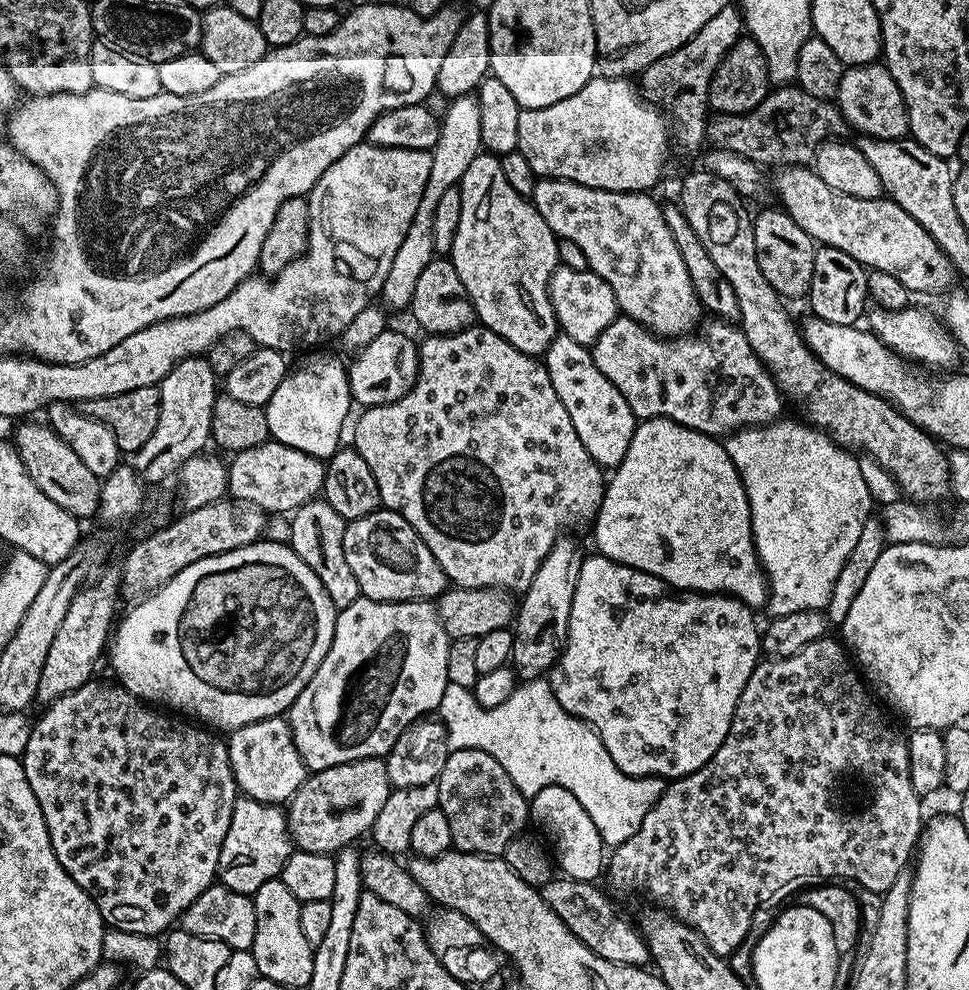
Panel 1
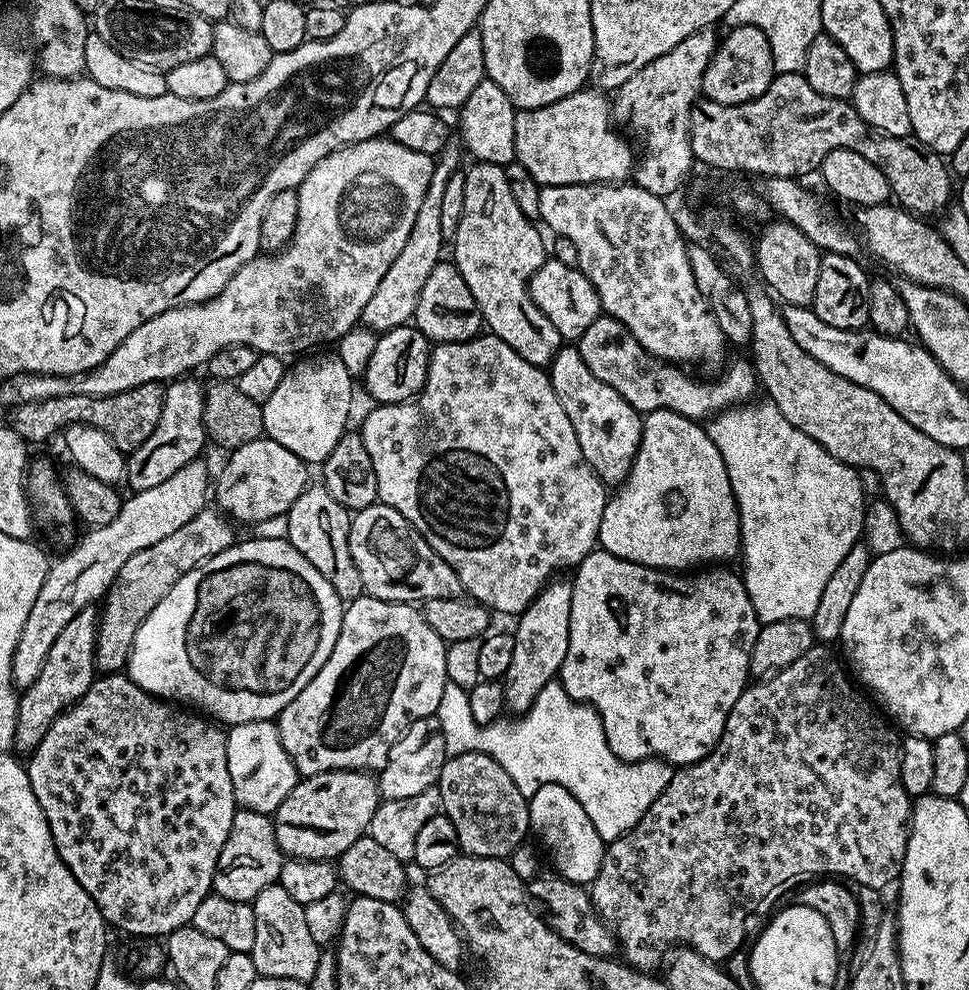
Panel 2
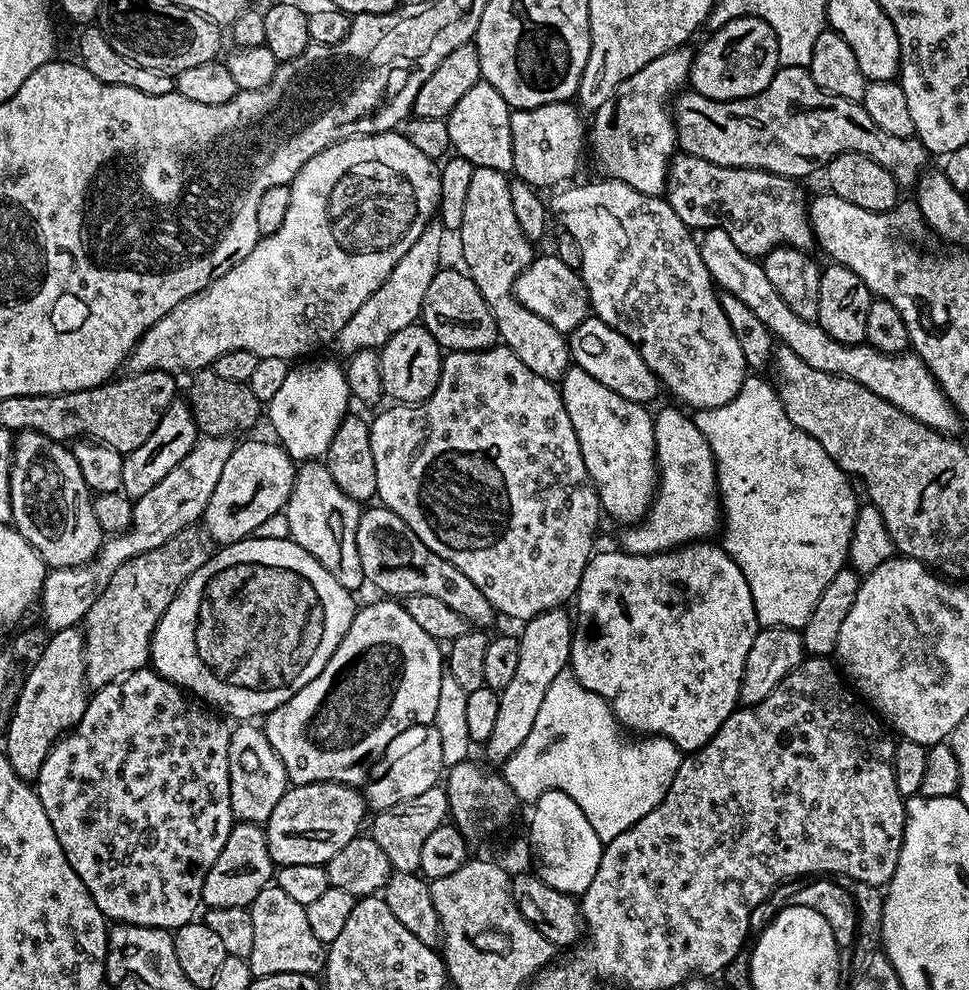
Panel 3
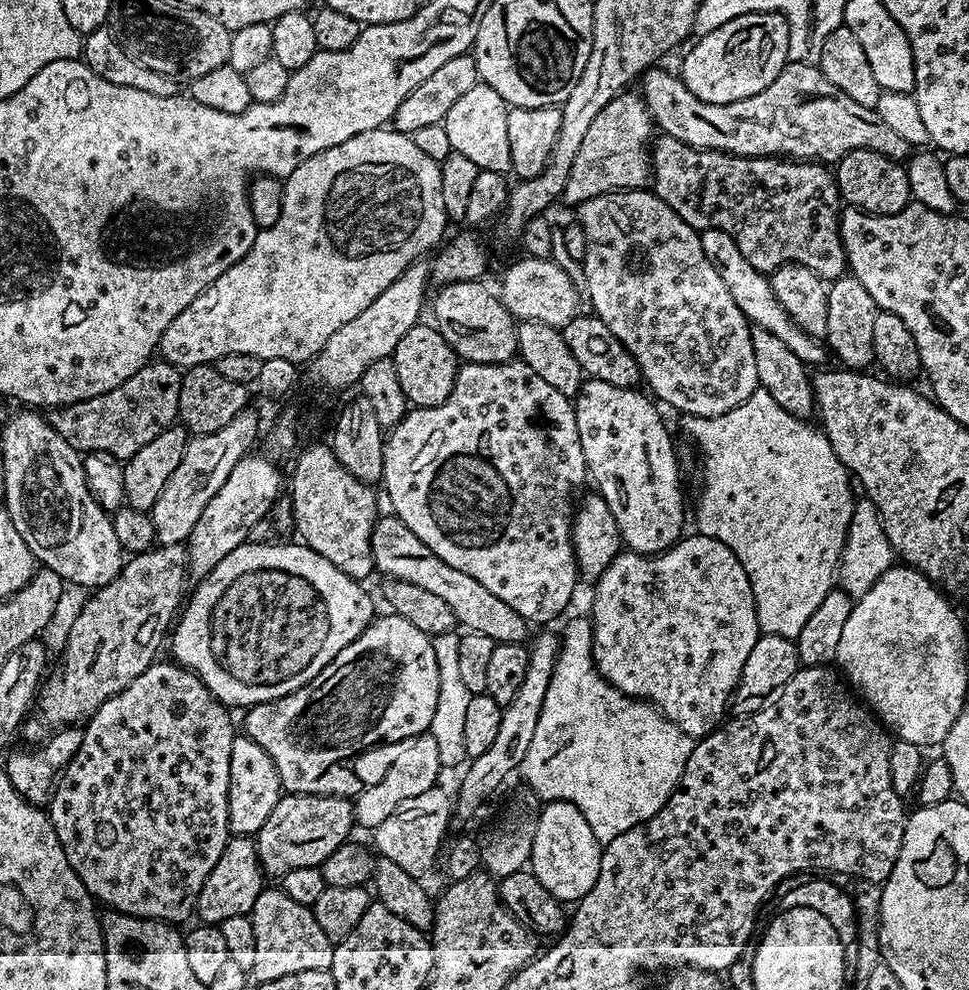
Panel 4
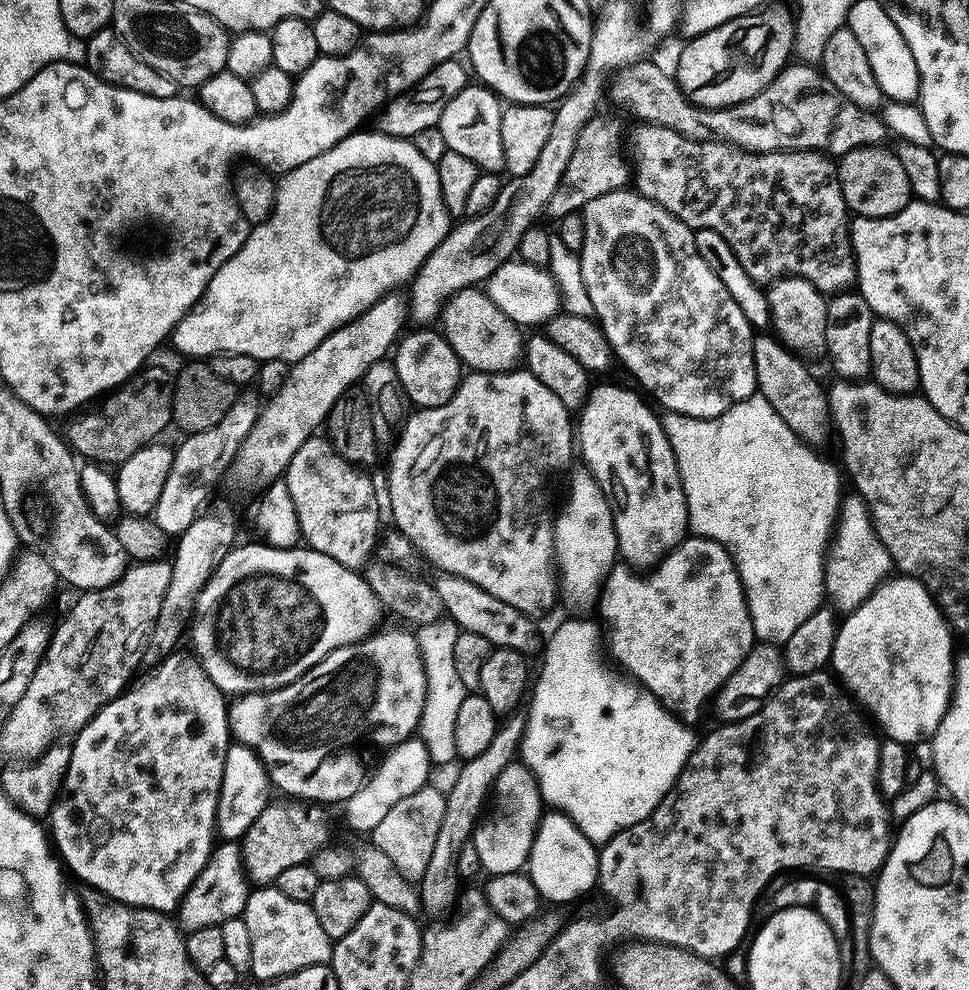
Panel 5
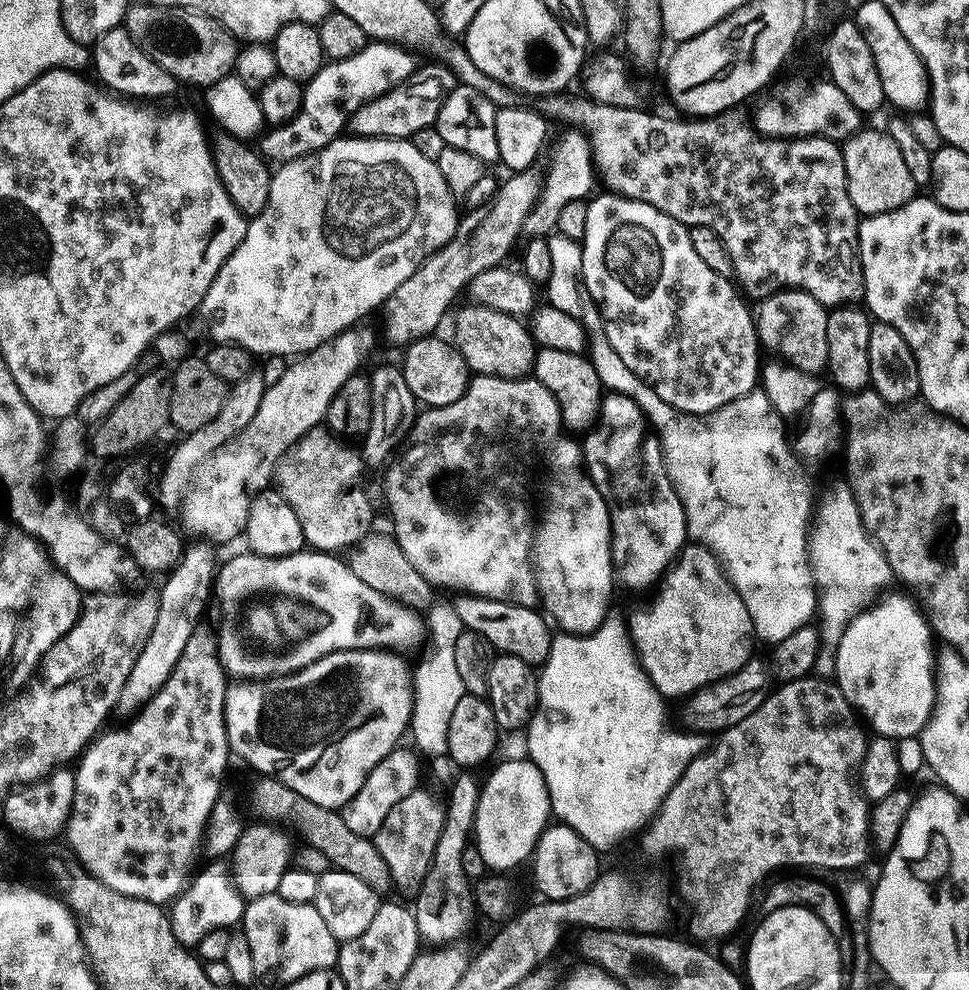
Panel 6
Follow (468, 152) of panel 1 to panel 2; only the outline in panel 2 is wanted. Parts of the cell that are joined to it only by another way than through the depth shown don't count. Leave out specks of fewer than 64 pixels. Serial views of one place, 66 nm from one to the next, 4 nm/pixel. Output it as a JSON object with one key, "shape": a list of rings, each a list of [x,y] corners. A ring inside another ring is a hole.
{"shape":[[[449,142],[438,155],[432,170],[432,181],[426,190],[426,198],[422,200],[422,207],[418,210],[418,218],[414,218],[410,238],[406,238],[406,246],[402,246],[398,258],[390,262],[390,270],[386,270],[382,282],[378,282],[378,290],[374,290],[370,302],[366,302],[363,327],[371,328],[377,334],[386,333],[391,328],[403,328],[415,317],[422,285],[426,283],[426,278],[430,278],[430,270],[441,263],[440,247],[446,244],[446,237],[442,234],[442,194],[446,190],[446,182],[450,182],[450,178],[461,167],[461,149],[457,148],[455,143]]]}

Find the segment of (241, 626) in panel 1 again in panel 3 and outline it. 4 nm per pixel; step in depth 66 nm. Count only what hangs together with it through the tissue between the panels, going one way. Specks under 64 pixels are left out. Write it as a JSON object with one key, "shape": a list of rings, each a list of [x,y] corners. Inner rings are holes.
{"shape":[[[259,536],[223,545],[216,550],[220,552],[213,551],[208,561],[198,570],[194,570],[194,574],[190,574],[190,578],[177,590],[176,597],[172,599],[166,614],[162,614],[154,630],[150,645],[151,667],[163,680],[169,680],[171,684],[178,685],[184,689],[185,693],[191,694],[197,701],[213,709],[221,708],[221,710],[216,710],[223,713],[225,717],[233,716],[233,721],[236,722],[251,721],[254,718],[251,716],[257,716],[257,718],[267,716],[275,708],[282,706],[290,698],[294,698],[294,694],[298,694],[298,690],[302,690],[306,682],[318,677],[326,666],[326,662],[334,654],[334,650],[338,650],[342,638],[350,630],[352,619],[356,617],[358,611],[358,604],[352,601],[355,600],[353,593],[346,591],[338,582],[338,578],[334,578],[334,574],[330,574],[330,570],[326,570],[326,566],[319,564],[309,552],[302,550],[302,546],[298,546],[290,538],[275,540],[272,536]]]}

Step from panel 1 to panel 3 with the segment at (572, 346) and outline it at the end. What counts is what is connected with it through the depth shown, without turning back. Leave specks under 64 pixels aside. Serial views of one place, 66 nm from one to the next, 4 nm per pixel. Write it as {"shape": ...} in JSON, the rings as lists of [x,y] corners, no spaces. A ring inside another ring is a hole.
{"shape":[[[575,366],[569,367],[564,373],[563,380],[559,381],[560,397],[566,406],[566,414],[570,414],[570,422],[574,426],[574,434],[578,438],[578,446],[582,450],[582,458],[586,462],[586,470],[590,474],[590,478],[594,482],[597,494],[600,495],[600,506],[605,513],[608,512],[616,520],[621,520],[621,525],[631,526],[644,519],[648,514],[649,508],[652,506],[653,500],[656,498],[656,490],[658,487],[658,473],[656,470],[656,443],[654,442],[654,426],[652,425],[654,416],[645,405],[635,404],[626,398],[622,398],[622,394],[614,394],[614,390],[609,390],[607,386],[602,386],[602,382],[598,382],[594,378],[590,378],[590,374],[586,374],[586,370]]]}

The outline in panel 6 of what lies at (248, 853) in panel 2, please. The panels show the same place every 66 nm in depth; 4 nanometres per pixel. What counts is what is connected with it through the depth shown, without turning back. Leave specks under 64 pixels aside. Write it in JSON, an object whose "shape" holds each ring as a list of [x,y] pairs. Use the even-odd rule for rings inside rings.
{"shape":[[[220,862],[210,864],[212,865],[205,872],[200,872],[193,878],[189,888],[187,885],[175,897],[170,908],[172,930],[176,935],[177,942],[185,946],[199,945],[200,940],[206,938],[206,934],[210,934],[210,930],[215,928],[231,929],[232,924],[239,925],[244,919],[246,901],[233,887],[229,869],[225,865],[223,868]]]}

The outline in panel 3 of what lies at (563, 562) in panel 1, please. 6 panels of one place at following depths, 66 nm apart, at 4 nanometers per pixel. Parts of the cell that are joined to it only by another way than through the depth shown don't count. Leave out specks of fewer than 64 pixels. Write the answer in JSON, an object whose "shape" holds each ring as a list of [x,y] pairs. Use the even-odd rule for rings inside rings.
{"shape":[[[563,607],[551,608],[527,621],[518,632],[520,649],[518,650],[518,667],[509,685],[500,691],[498,702],[498,719],[494,721],[494,734],[486,741],[488,756],[497,762],[503,762],[526,742],[530,730],[534,730],[534,718],[538,718],[538,706],[542,706],[546,698],[546,690],[550,690],[550,682],[558,678],[569,667],[572,659],[572,633],[574,620],[564,613]]]}

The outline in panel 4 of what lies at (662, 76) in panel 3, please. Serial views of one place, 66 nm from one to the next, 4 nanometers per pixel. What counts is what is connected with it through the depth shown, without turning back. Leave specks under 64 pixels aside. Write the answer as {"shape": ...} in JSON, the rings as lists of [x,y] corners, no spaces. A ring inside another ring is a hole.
{"shape":[[[621,91],[606,106],[599,110],[594,122],[586,131],[581,146],[578,147],[565,188],[572,188],[576,196],[576,206],[585,200],[608,193],[623,192],[629,189],[643,189],[650,180],[650,141],[654,136],[654,121],[648,113],[643,99]]]}

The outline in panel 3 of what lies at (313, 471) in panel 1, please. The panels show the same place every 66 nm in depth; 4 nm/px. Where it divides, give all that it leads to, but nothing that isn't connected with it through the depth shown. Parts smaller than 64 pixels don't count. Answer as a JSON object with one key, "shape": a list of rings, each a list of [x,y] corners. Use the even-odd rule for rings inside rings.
{"shape":[[[264,440],[237,443],[230,458],[226,458],[226,467],[218,478],[218,486],[214,486],[214,494],[210,494],[210,502],[202,517],[207,535],[215,543],[217,540],[217,545],[247,540],[259,524],[266,523],[271,516],[281,515],[296,481],[297,465],[279,443],[273,443],[267,444]]]}

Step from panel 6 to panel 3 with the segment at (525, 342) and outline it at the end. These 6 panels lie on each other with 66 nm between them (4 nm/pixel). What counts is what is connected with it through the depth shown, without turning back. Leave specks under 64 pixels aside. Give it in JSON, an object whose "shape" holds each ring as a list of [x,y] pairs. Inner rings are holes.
{"shape":[[[444,266],[434,274],[422,302],[420,320],[444,350],[480,352],[483,348],[493,347],[498,340],[494,314],[486,298],[482,298],[478,286],[474,286],[467,271],[461,269],[459,272],[456,268]]]}

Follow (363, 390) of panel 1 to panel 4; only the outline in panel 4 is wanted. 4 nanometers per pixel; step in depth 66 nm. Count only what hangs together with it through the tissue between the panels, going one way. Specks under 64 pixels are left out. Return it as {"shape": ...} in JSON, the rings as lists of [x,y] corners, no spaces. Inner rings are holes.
{"shape":[[[417,322],[398,342],[390,359],[394,362],[398,382],[404,391],[405,401],[417,408],[433,408],[452,393],[456,381],[458,357],[456,351],[442,338],[442,334],[428,322]],[[425,323],[425,324],[424,324]]]}

